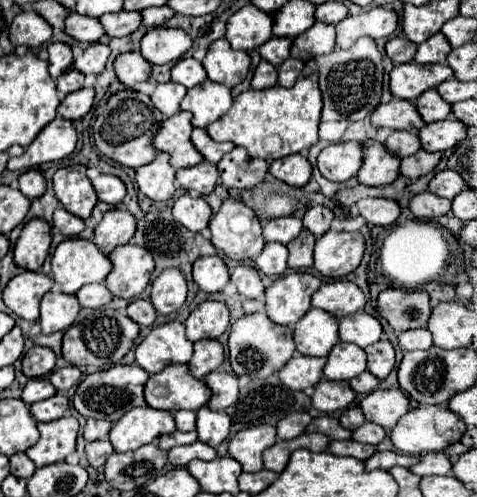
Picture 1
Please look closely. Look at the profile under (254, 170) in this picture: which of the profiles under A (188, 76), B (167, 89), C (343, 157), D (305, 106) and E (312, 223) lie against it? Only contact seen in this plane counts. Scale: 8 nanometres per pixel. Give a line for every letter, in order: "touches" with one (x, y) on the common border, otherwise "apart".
A: apart
B: apart
C: apart
D: touches (251, 155)
E: apart

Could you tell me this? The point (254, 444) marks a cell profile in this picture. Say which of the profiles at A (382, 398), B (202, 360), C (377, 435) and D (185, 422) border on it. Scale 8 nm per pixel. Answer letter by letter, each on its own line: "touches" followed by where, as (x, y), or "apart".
A: apart
B: apart
C: apart
D: apart

